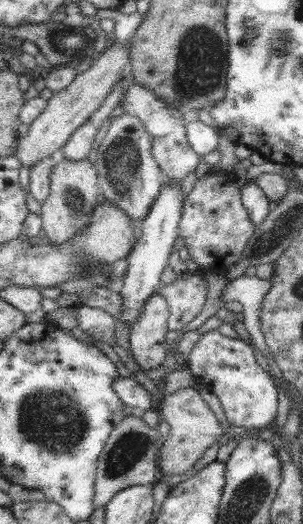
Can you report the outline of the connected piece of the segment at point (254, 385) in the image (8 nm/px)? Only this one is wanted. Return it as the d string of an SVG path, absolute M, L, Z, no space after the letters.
M217 329L209 330L199 336L191 349L187 367L219 398L231 426L251 427L257 431L273 428L277 415L277 386L255 360L250 344L238 337L227 337Z

